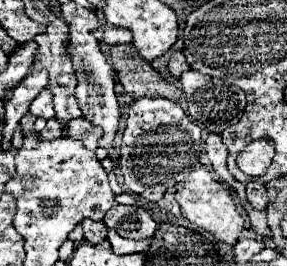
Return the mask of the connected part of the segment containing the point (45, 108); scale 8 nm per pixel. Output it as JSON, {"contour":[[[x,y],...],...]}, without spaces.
{"contour":[[[42,89],[42,93],[32,101],[30,113],[32,113],[34,117],[42,117],[42,119],[52,119],[52,117],[54,117],[52,97],[50,97],[50,91],[48,91],[48,89]]]}

